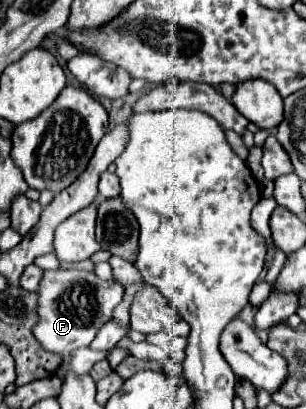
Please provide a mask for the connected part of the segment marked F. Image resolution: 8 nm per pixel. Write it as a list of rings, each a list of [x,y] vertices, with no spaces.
[[[58,269],[44,271],[44,281],[40,283],[40,321],[34,327],[36,339],[44,349],[60,353],[64,363],[72,349],[90,345],[94,333],[110,319],[114,307],[124,297],[124,287],[116,281],[102,281],[96,273],[78,271],[78,269]]]

